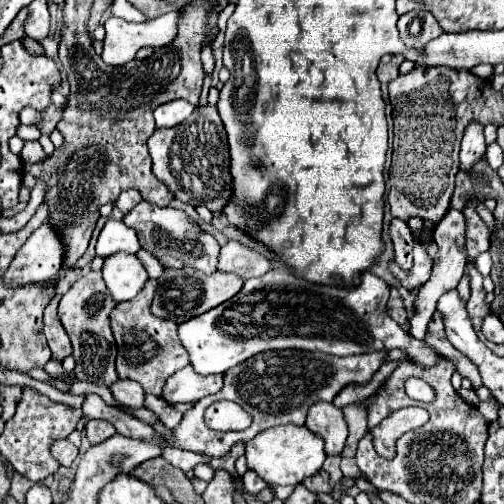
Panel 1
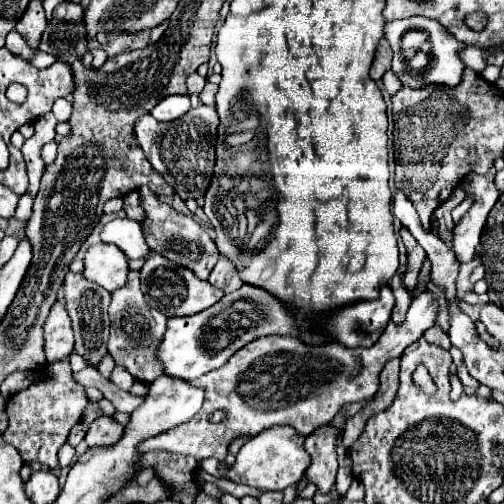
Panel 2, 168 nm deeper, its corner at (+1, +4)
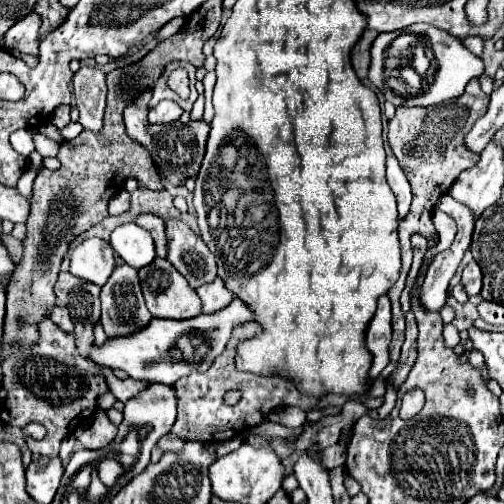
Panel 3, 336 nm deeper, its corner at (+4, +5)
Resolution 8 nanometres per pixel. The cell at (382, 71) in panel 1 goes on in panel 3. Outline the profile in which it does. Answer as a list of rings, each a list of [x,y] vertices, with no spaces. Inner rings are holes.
[[[366,29],[362,33],[362,37],[358,39],[358,43],[354,45],[354,49],[352,49],[352,55],[350,55],[352,67],[354,67],[354,71],[356,71],[356,75],[360,79],[364,79],[366,73],[368,73],[368,67],[370,67],[370,47],[372,47],[372,41],[376,37],[378,37],[378,31]]]

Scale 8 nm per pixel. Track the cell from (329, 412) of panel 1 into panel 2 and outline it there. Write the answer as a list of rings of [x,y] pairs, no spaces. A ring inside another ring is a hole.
[[[323,424],[315,428],[305,440],[305,448],[311,456],[311,466],[307,468],[305,476],[309,478],[309,482],[317,484],[321,492],[329,492],[331,486],[335,484],[339,434],[341,434],[341,428],[333,424]]]

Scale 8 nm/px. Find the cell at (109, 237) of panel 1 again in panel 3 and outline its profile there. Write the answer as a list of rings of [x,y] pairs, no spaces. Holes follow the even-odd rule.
[[[126,223],[114,229],[110,237],[112,249],[134,269],[142,269],[150,265],[156,257],[154,251],[154,241],[150,233],[136,223]]]

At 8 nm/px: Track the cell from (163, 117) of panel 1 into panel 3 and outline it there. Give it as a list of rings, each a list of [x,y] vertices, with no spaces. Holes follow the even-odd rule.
[[[160,101],[156,107],[150,109],[148,121],[150,121],[150,123],[168,125],[168,123],[178,121],[180,115],[182,115],[182,109],[180,109],[178,103],[174,103],[174,101]]]

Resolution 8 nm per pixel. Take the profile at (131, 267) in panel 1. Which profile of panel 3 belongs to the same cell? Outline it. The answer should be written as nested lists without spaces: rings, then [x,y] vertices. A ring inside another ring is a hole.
[[[98,237],[84,239],[70,253],[70,273],[80,279],[86,279],[102,287],[102,283],[108,281],[112,271],[114,271],[114,251],[110,243]]]

